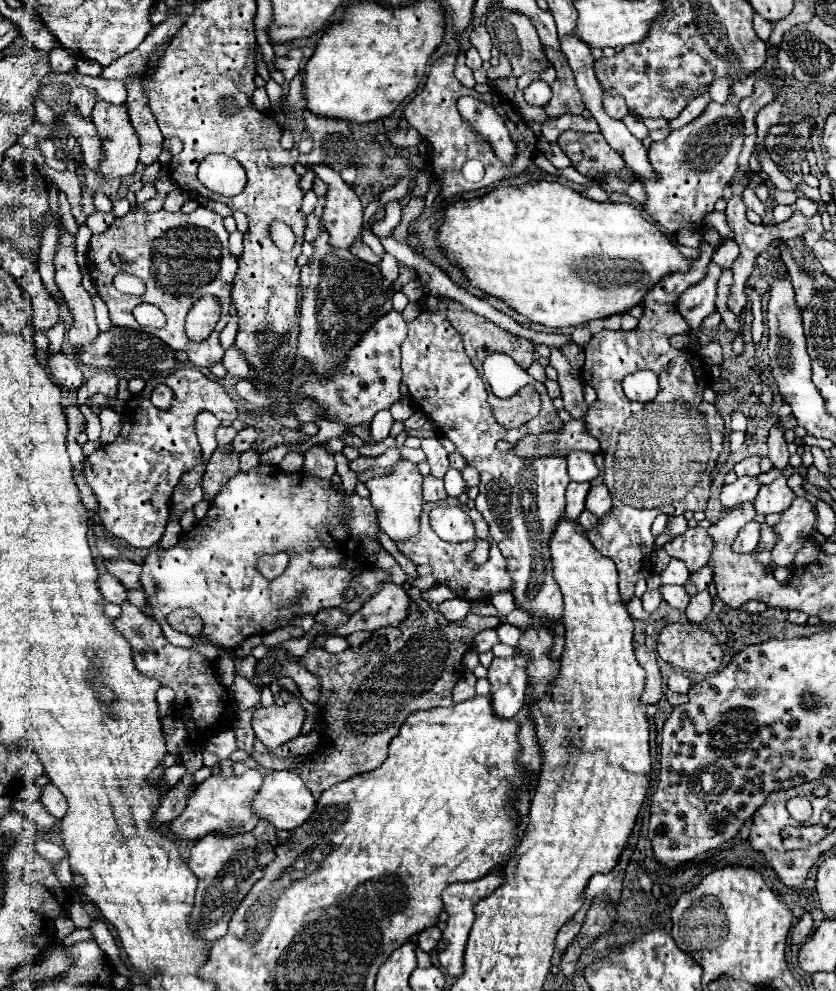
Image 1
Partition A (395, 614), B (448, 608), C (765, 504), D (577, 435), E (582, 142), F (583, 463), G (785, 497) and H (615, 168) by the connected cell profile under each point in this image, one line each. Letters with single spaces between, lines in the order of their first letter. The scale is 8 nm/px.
A
B
C G
D
E H
F

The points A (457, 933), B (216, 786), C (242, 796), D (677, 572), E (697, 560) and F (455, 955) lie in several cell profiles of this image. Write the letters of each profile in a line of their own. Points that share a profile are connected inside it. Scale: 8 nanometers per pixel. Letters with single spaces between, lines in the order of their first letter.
A F
B C
D
E

